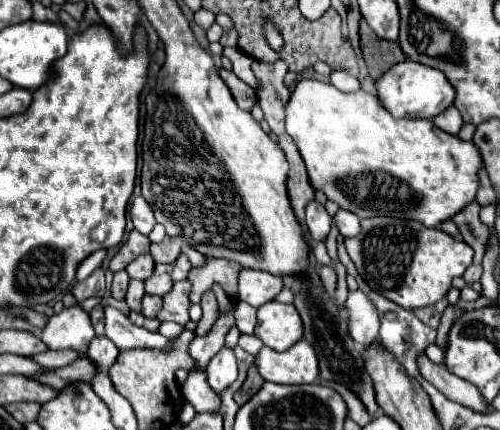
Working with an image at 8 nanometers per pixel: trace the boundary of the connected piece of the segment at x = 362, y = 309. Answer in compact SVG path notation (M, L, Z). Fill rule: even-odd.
M354 290L348 294L346 300L346 322L350 336L358 342L364 350L378 340L380 320L372 302L364 296L362 290Z

